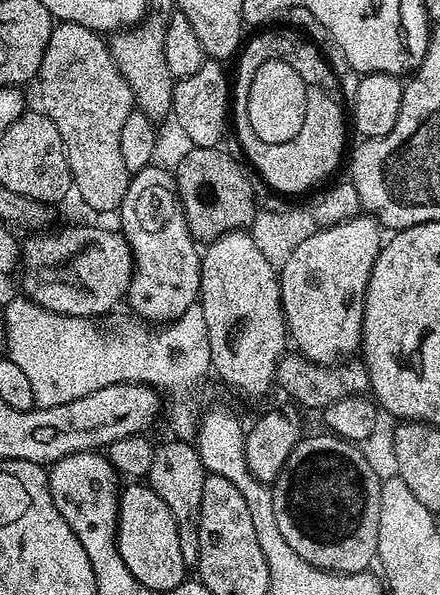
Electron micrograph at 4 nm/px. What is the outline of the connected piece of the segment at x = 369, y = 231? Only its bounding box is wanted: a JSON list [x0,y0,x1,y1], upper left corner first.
[280,217,384,365]

